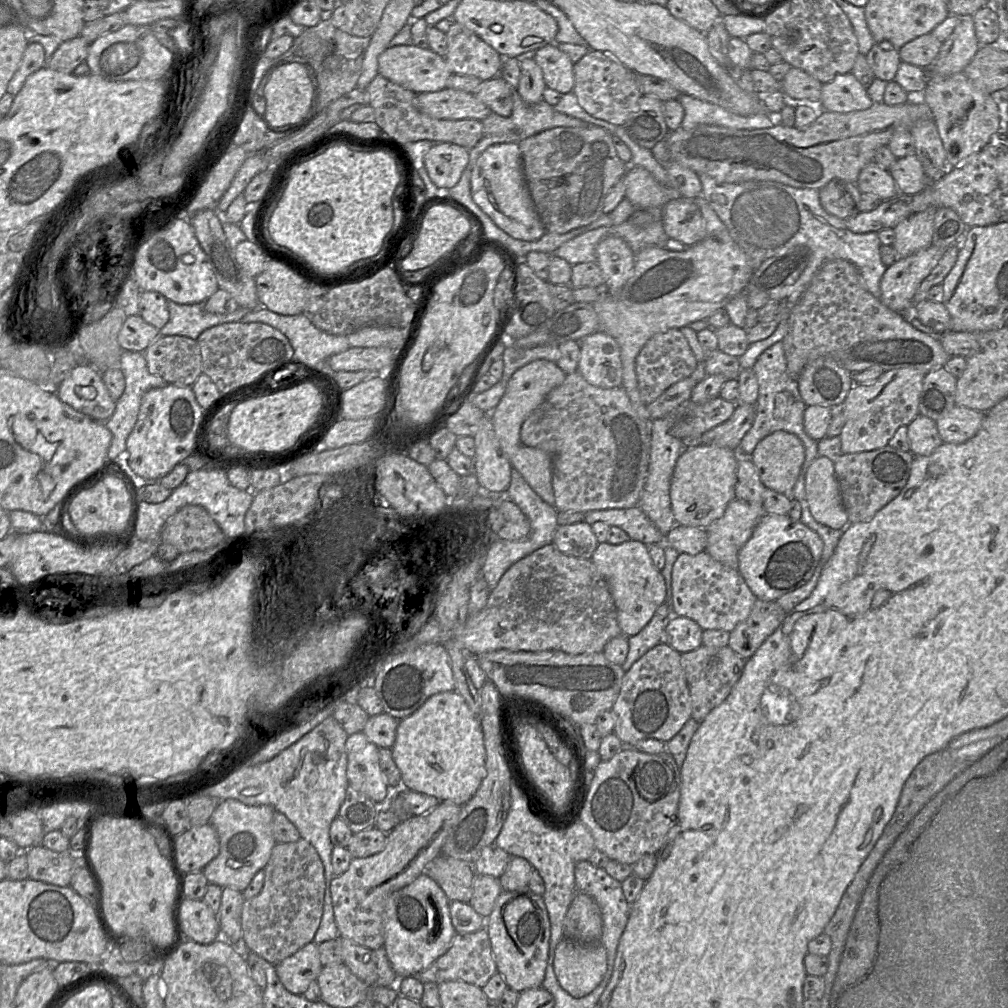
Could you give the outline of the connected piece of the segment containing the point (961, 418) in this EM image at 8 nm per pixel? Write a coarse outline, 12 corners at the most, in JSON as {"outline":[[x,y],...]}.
{"outline":[[956,405],[936,422],[944,443],[961,444],[984,412]]}

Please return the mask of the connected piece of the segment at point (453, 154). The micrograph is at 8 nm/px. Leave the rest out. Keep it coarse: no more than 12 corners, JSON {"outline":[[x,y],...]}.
{"outline":[[437,143],[424,156],[439,190],[454,187],[469,149]]}

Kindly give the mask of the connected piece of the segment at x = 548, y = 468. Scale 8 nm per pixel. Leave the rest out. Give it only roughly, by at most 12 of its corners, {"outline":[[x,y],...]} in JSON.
{"outline":[[552,361],[513,373],[487,413],[512,468],[551,506],[552,457],[520,429],[566,375]]}

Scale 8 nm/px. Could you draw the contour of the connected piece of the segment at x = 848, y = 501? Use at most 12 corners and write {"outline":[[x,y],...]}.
{"outline":[[910,451],[842,454],[834,469],[849,523],[870,520],[907,483]]}

